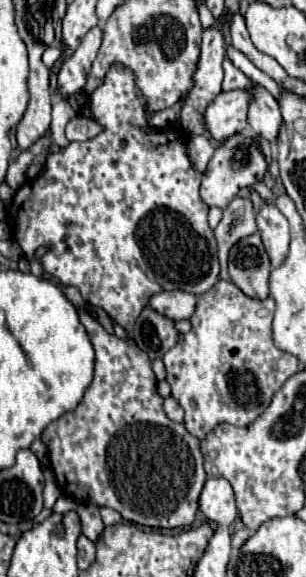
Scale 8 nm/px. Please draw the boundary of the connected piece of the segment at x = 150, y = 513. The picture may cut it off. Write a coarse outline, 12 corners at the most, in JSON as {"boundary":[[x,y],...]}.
{"boundary":[[79,310],[95,376],[41,434],[59,488],[189,528],[199,438],[151,360]]}

